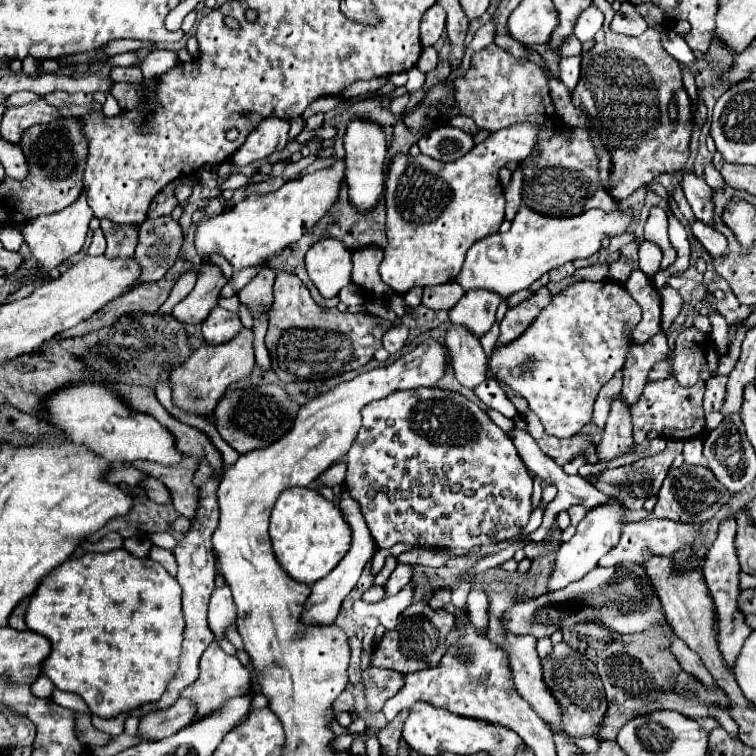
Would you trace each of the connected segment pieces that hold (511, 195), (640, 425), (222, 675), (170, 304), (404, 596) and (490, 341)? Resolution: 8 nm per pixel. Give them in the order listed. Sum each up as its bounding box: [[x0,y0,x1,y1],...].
[[505,168,521,220],[631,376,705,444],[181,642,251,722],[157,271,197,316],[353,582,415,630],[480,323,499,378]]

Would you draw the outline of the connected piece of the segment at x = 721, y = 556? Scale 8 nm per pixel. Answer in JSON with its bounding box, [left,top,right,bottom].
[703,516,751,664]

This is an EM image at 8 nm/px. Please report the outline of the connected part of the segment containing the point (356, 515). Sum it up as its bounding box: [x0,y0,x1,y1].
[303,484,375,624]

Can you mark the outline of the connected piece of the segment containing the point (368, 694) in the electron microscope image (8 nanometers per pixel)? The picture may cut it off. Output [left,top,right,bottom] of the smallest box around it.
[363,668,405,710]

